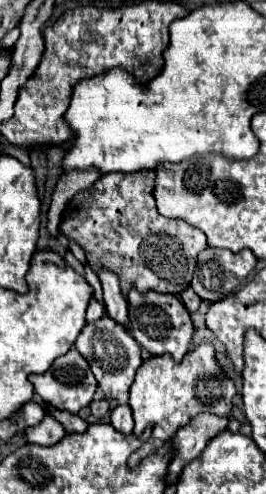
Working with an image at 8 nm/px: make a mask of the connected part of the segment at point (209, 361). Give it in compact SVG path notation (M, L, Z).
M199 345L189 351L181 363L175 363L171 357L151 357L147 359L135 375L135 381L129 391L129 407L133 407L135 429L133 435L141 433L151 425L155 447L165 445L181 427L185 427L193 417L201 413L213 413L217 417L229 419L228 429L237 433L240 422L231 417L231 399L235 395L233 381L221 371L215 361L215 349L211 345Z

